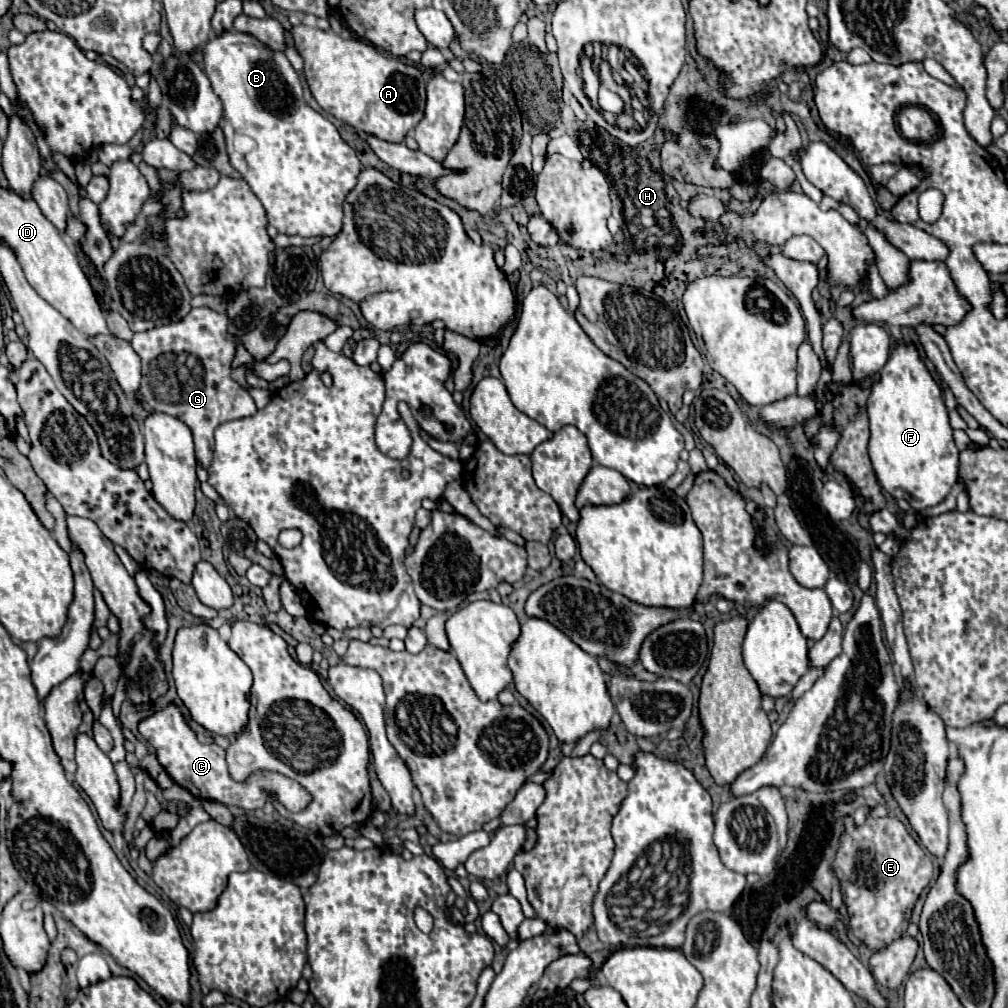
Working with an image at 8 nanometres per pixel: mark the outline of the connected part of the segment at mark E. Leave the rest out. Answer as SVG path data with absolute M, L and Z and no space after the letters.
M846 815L832 871L838 877L850 915L850 931L870 951L880 951L906 935L906 915L916 905L920 891L930 883L934 865L932 855L912 839L906 825L896 817L870 817L860 827L852 815Z

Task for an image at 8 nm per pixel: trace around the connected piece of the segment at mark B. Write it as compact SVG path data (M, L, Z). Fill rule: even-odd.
M230 29L230 31L224 31L220 37L214 37L214 39L210 39L206 43L206 47L204 47L204 69L206 69L206 75L208 75L210 83L212 83L212 89L222 99L222 105L224 105L224 115L222 115L220 127L222 127L224 137L226 137L226 147L228 147L230 163L232 163L232 167L236 171L242 173L244 181L250 185L250 189L256 193L256 197L264 205L270 225L274 225L278 229L278 233L286 233L286 235L300 235L300 237L334 237L334 235L338 235L340 229L342 229L342 205L344 205L344 199L346 199L348 191L352 191L352 187L356 185L358 175L362 171L362 165L360 165L354 149L340 137L338 129L328 119L324 119L320 113L316 113L304 101L300 77L292 69L292 65L286 59L286 55L282 51L272 51L268 45L260 43L258 39L254 39L250 35L244 35L244 33L238 33L238 31Z

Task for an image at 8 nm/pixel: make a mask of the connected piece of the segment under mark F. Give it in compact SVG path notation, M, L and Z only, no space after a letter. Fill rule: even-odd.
M896 343L896 347L890 351L890 357L880 371L880 379L872 383L866 411L870 419L870 459L882 489L896 499L906 499L916 511L938 505L956 485L958 449L952 439L952 427L948 423L942 389L934 381L932 373L926 369L914 343Z

